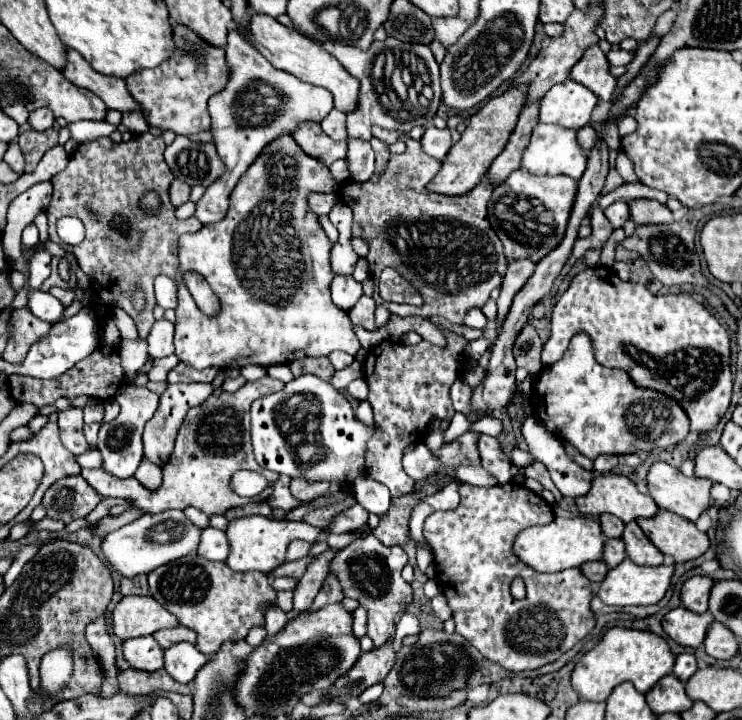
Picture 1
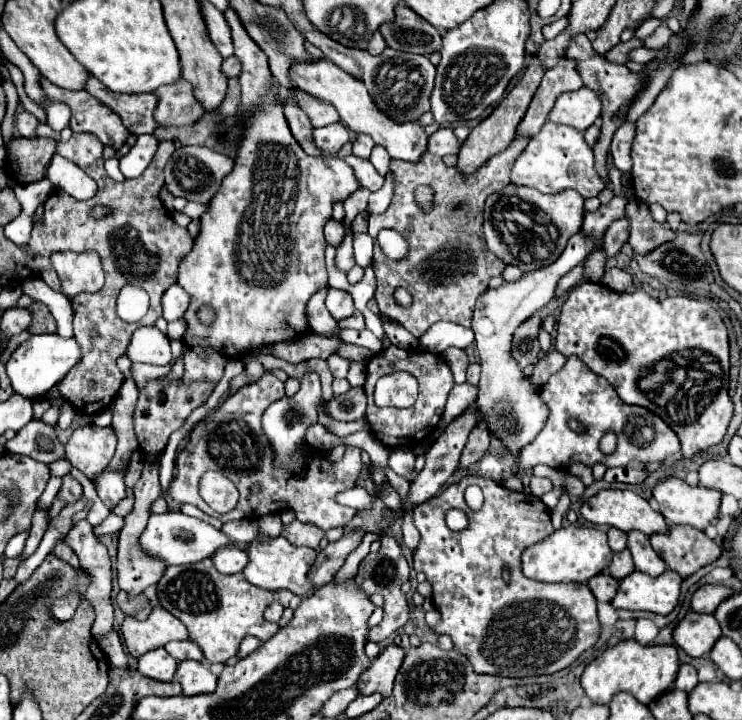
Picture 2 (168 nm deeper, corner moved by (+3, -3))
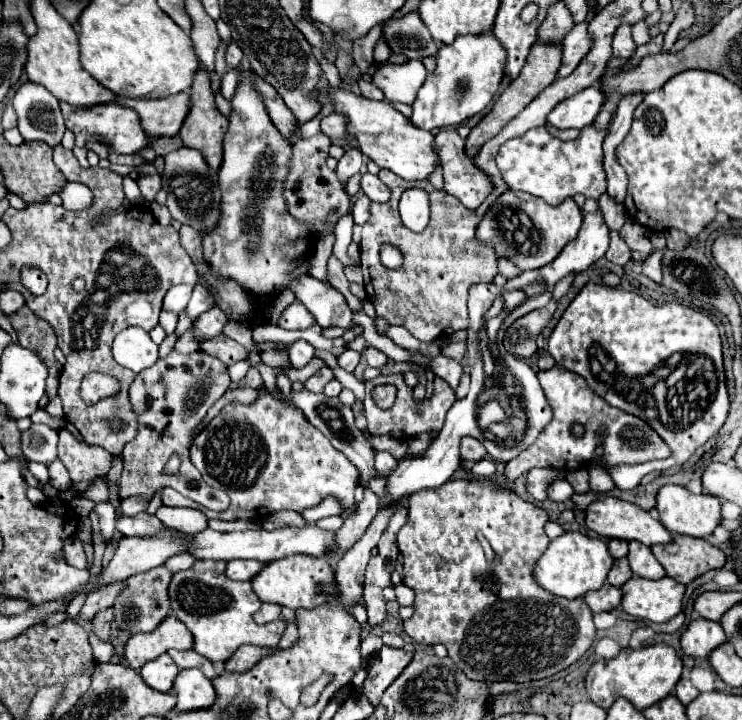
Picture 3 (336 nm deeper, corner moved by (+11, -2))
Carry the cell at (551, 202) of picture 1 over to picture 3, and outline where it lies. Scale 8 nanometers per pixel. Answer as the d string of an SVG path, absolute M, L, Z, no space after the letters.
M507 190L489 206L489 212L485 212L477 226L477 240L491 244L499 258L511 260L519 270L535 270L557 258L563 246L577 236L581 222L583 216L573 198L559 206L551 206L527 192Z

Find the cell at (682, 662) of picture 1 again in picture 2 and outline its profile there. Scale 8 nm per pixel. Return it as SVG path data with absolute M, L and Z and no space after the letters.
M681 665L677 681L675 681L675 687L685 691L685 693L691 693L697 687L697 683L699 683L697 681L697 669L693 665Z

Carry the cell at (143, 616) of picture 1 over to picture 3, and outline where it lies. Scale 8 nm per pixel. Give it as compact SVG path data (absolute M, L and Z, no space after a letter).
M165 616L153 632L135 632L125 644L125 658L131 668L139 670L145 662L165 654L169 648L193 648L193 636L175 616Z

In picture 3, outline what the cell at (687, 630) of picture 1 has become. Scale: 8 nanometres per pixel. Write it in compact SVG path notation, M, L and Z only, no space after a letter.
M695 618L689 622L687 630L681 634L681 650L693 658L707 658L711 650L725 642L725 632L719 622L709 622L705 618Z

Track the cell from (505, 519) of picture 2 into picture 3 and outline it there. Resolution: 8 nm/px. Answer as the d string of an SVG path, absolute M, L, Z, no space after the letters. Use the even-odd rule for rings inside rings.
M449 480L445 484L441 484L441 488L427 488L417 492L417 496L409 498L409 516L405 526L397 532L397 546L403 554L403 584L407 584L409 588L415 590L415 614L403 622L405 632L419 644L445 644L449 650L449 658L457 664L457 668L461 668L465 672L465 676L469 676L471 680L485 680L485 682L499 682L499 680L513 680L513 682L531 682L531 680L539 680L539 678L547 678L553 676L555 672L571 666L573 662L577 662L593 644L595 640L595 626L593 626L593 614L589 610L589 606L585 604L585 600L579 596L577 600L565 600L559 596L553 596L551 592L545 592L545 588L541 588L533 576L533 564L537 562L537 558L545 552L549 538L543 532L545 522L549 520L549 516L537 508L531 502L521 500L515 492L501 488L499 484L493 482L477 482L477 480ZM479 536L485 536L485 540L491 544L491 548L497 554L497 560L493 564L489 564L485 560L483 554L483 546L479 542Z

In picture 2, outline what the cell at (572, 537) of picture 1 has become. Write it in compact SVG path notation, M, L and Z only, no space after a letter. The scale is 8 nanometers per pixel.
M567 525L541 541L541 545L533 545L523 553L523 573L525 577L543 583L587 583L591 577L603 573L611 559L613 551L607 543L605 531Z

